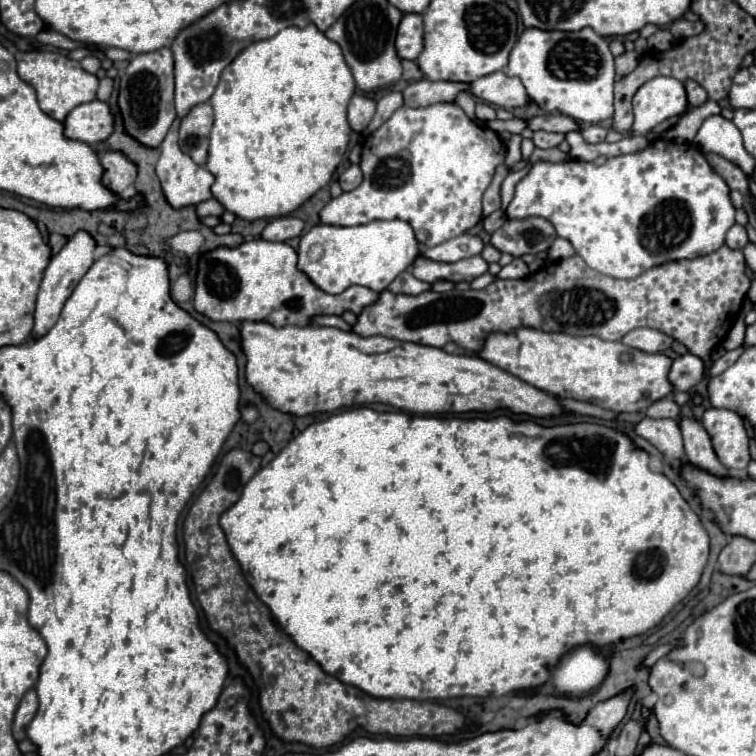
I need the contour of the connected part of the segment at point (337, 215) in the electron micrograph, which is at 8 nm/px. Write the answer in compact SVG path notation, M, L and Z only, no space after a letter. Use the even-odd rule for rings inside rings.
M436 103L430 107L414 109L402 105L394 115L366 137L362 149L360 169L364 173L358 189L346 191L332 199L322 211L322 223L330 225L362 225L370 221L408 221L416 239L424 247L440 245L472 229L482 217L482 193L490 185L494 171L504 163L506 143L490 127L476 125L456 103Z

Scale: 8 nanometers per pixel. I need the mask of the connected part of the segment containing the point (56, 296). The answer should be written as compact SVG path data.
M78 231L74 233L68 243L52 257L50 265L44 271L44 279L40 283L40 291L38 291L38 301L36 301L36 313L34 313L34 337L42 337L42 333L48 333L54 325L54 321L58 321L58 313L62 311L62 305L66 303L66 299L70 297L70 293L74 291L74 287L78 285L78 281L82 279L82 275L90 269L90 265L94 263L94 249L96 249L96 241L92 239L90 233L86 231Z

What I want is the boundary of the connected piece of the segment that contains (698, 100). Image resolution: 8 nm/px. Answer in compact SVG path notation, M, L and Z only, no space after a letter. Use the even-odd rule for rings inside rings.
M686 81L684 85L686 85L686 93L688 93L688 103L690 103L692 107L700 107L702 103L708 101L706 91L704 91L696 81Z

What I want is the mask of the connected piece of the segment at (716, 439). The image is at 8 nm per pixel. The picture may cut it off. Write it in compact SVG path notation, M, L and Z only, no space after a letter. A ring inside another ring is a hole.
M706 409L702 417L702 425L706 427L714 451L722 465L728 469L746 469L750 463L748 451L748 433L744 427L744 419L730 409Z

